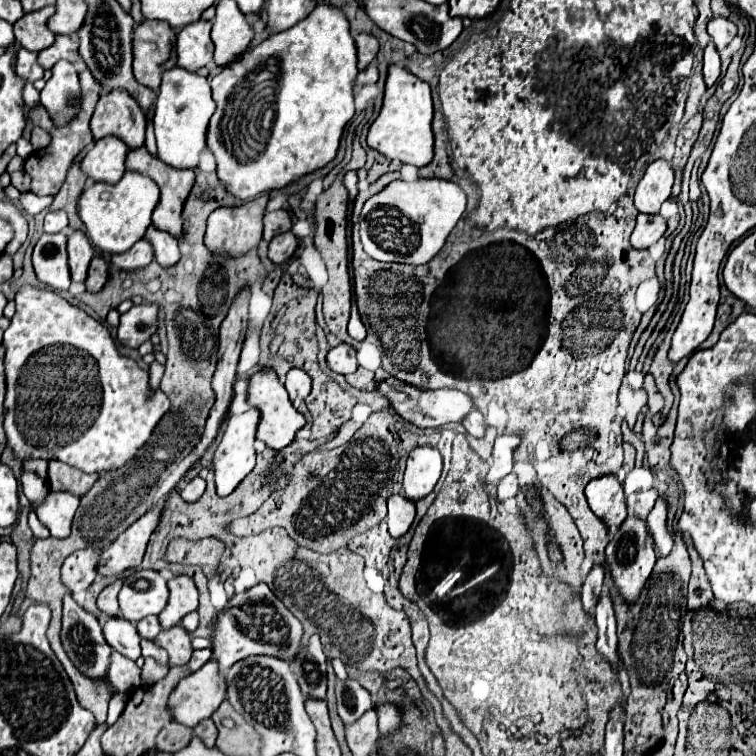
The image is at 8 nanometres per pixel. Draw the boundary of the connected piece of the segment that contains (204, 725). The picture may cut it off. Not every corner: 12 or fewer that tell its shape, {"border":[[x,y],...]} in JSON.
{"border":[[212,719],[192,729],[206,747],[214,747],[218,731]]}

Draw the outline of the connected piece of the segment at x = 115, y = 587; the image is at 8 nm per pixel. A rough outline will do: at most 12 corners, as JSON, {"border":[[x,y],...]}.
{"border":[[122,579],[106,585],[98,595],[98,609],[118,613],[118,591]]}

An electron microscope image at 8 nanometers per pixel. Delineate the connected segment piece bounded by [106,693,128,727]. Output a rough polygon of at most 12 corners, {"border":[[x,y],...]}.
{"border":[[119,693],[110,699],[106,719],[108,727],[124,710],[128,695]]}

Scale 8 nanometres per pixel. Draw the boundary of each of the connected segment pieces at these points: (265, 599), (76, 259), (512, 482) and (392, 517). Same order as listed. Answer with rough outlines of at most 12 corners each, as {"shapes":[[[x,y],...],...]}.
{"shapes":[[[264,583],[212,619],[212,661],[292,661],[300,621]],[[68,233],[72,281],[84,281],[94,255],[86,233]],[[506,475],[498,483],[498,499],[506,501],[520,491],[518,477]],[[404,495],[388,499],[388,531],[402,537],[416,515]]]}

